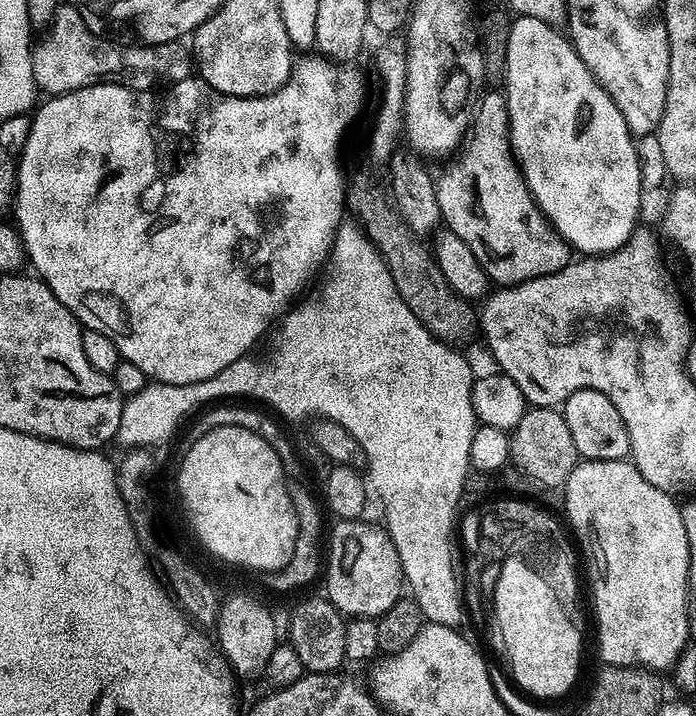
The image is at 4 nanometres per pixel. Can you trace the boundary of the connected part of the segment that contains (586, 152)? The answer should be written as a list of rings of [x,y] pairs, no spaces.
[[[517,15],[509,26],[509,45],[506,48],[506,68],[503,87],[508,98],[508,137],[512,139],[512,154],[520,165],[520,173],[528,184],[532,196],[536,199],[536,205],[548,219],[549,224],[555,228],[556,233],[562,237],[577,253],[584,256],[602,256],[605,252],[611,252],[619,248],[637,227],[636,219],[640,216],[640,188],[642,189],[641,168],[636,156],[636,143],[632,132],[626,126],[618,106],[614,106],[614,98],[606,94],[606,90],[590,74],[586,62],[576,53],[576,48],[567,35],[557,34],[549,24],[542,22],[542,18],[530,18]]]

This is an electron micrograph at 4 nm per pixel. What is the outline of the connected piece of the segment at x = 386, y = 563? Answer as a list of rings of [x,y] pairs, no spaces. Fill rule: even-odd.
[[[337,519],[332,528],[332,545],[326,548],[328,592],[326,599],[348,618],[378,618],[405,595],[404,571],[398,550],[383,527],[367,524],[367,519]]]

